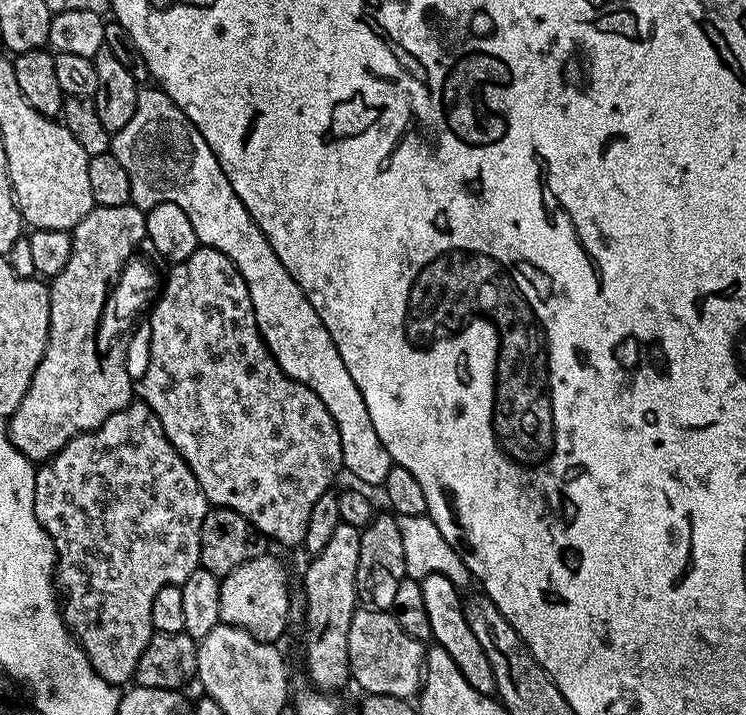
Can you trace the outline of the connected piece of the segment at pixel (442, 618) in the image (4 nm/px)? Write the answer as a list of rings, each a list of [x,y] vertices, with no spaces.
[[[429,578],[421,583],[422,599],[429,619],[431,639],[435,647],[446,650],[450,658],[454,658],[454,666],[462,670],[462,678],[474,686],[484,696],[492,696],[496,691],[494,670],[490,666],[490,658],[486,658],[486,650],[478,646],[478,638],[474,638],[474,630],[470,630],[470,622],[466,622],[464,613],[465,601],[461,589],[443,578]]]

